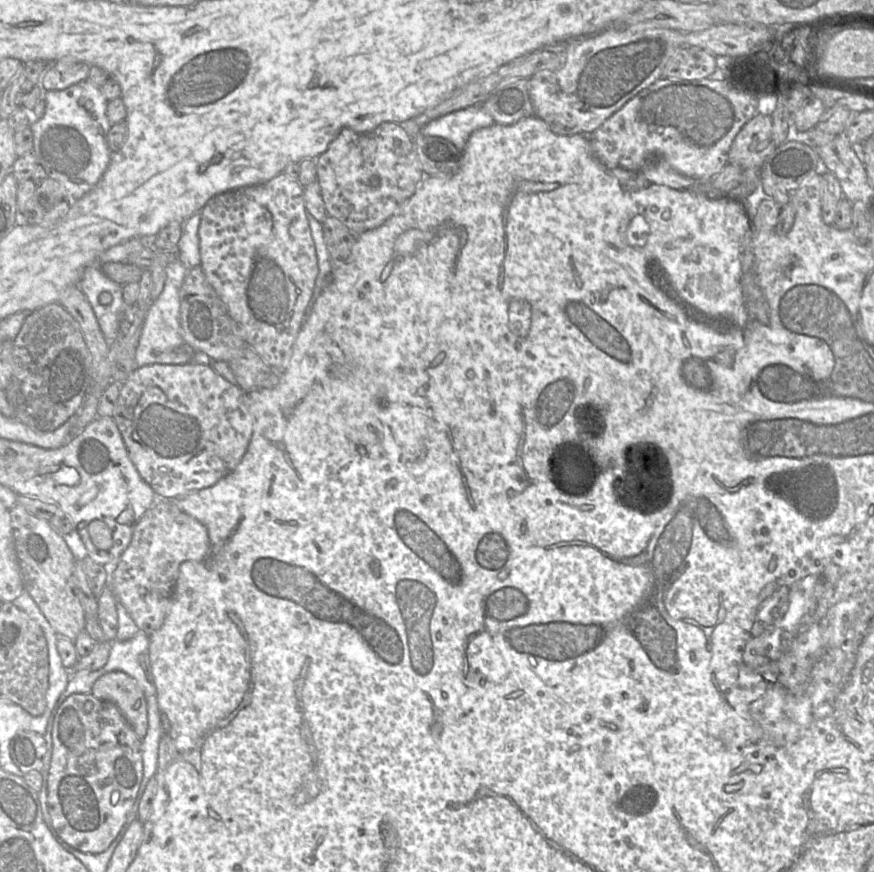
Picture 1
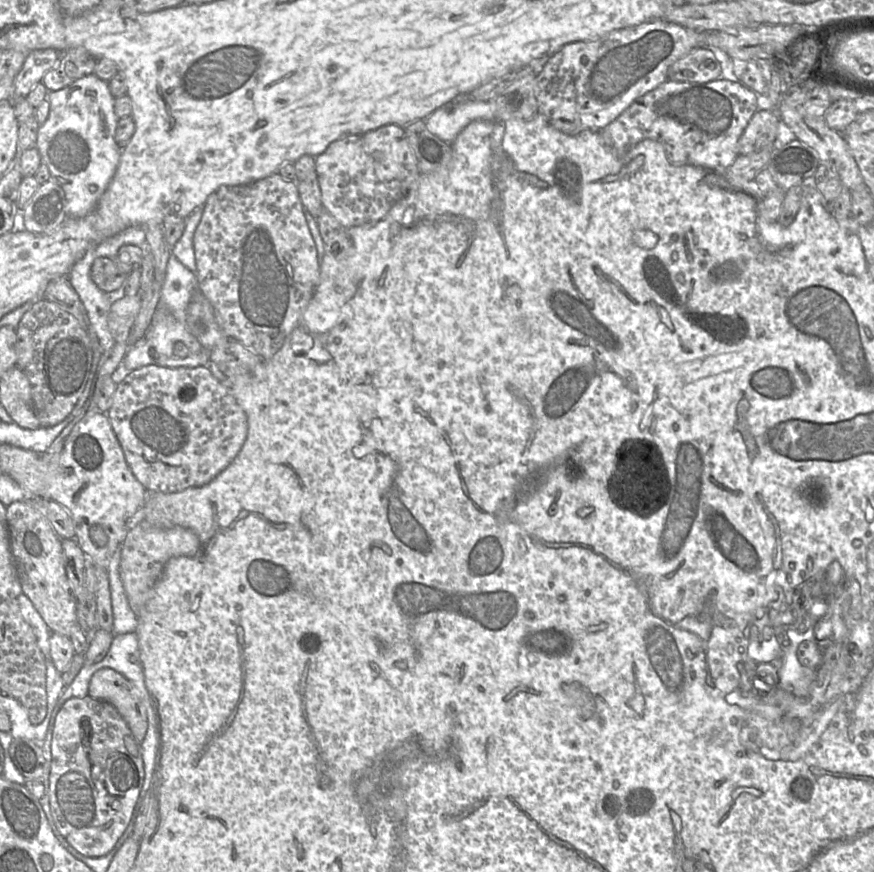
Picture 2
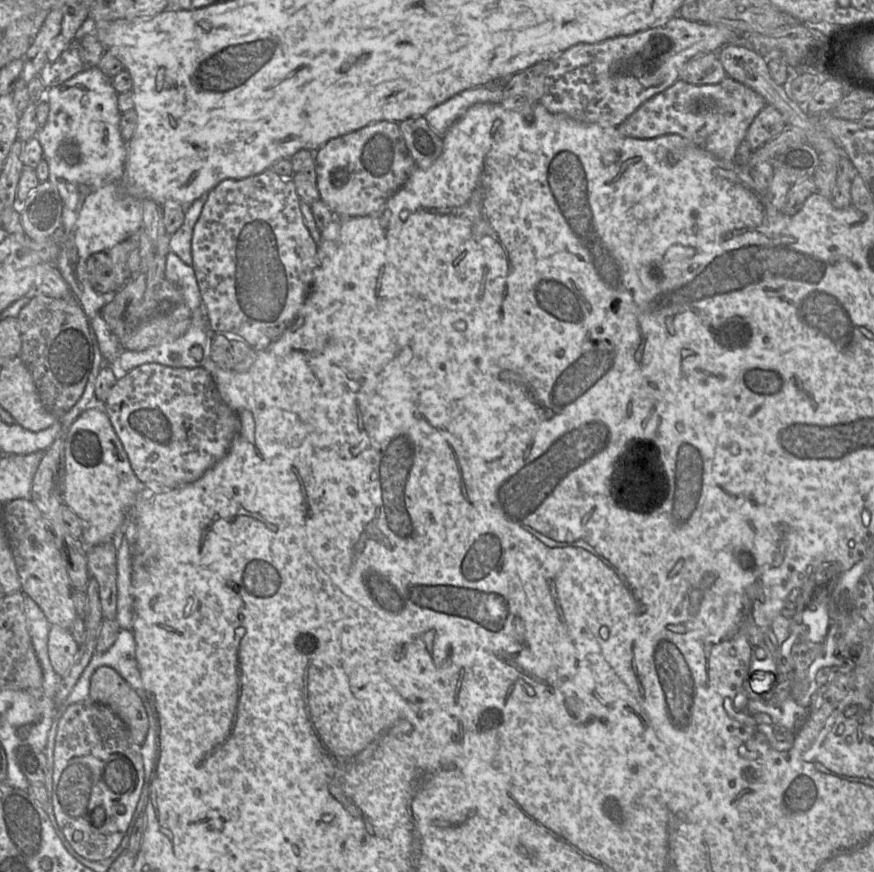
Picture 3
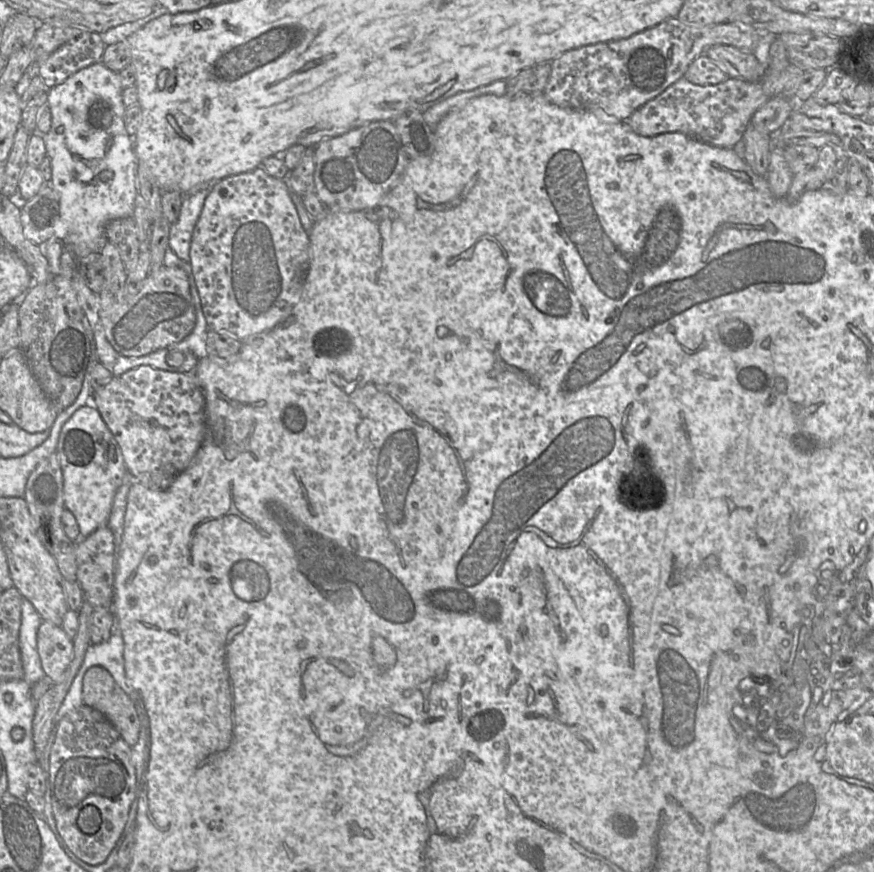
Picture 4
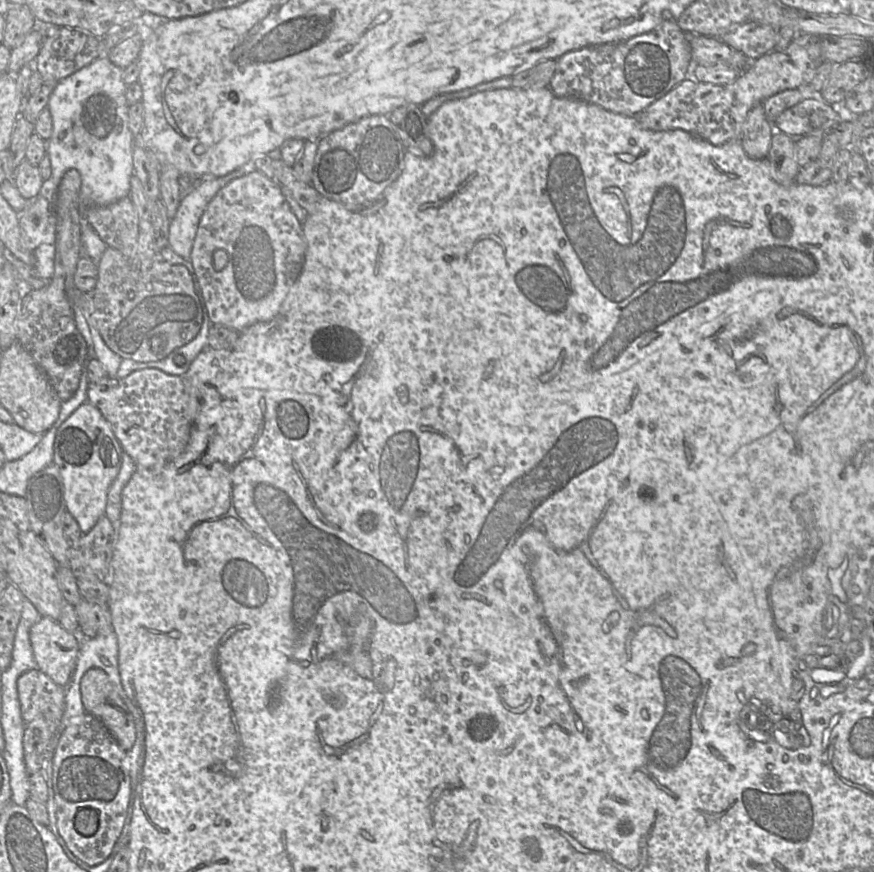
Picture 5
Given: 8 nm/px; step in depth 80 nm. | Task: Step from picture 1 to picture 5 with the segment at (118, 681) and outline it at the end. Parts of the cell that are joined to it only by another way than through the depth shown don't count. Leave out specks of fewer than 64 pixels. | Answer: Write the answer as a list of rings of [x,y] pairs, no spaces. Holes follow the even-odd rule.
[[[99,668],[87,670],[80,681],[81,701],[85,712],[98,719],[125,752],[135,743],[136,730],[133,716]]]

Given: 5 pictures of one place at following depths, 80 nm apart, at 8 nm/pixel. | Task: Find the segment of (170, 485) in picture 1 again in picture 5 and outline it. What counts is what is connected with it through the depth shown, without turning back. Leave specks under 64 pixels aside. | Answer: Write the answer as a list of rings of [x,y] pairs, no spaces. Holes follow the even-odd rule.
[[[144,368],[130,373],[124,378],[103,378],[90,382],[87,402],[96,406],[109,422],[122,449],[134,461],[137,468],[162,467],[177,458],[185,450],[191,429],[199,411],[196,391],[183,375],[167,374],[156,368]]]

